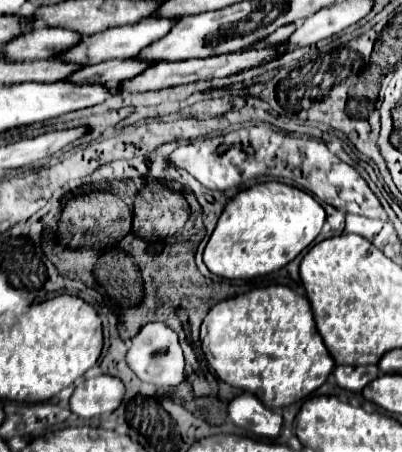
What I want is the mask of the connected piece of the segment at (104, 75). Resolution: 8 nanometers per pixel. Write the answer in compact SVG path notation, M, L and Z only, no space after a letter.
M115 59L115 61L105 61L93 67L85 67L79 71L75 77L69 77L71 81L79 83L101 83L101 85L111 85L111 83L123 83L127 79L133 79L141 75L145 69L153 67L153 61L139 61L139 59Z

